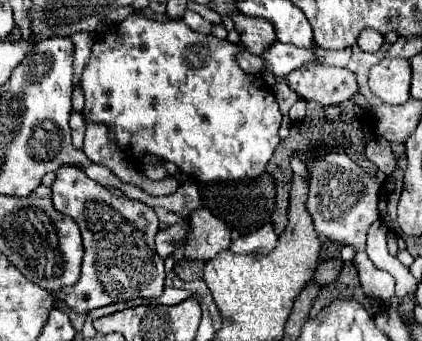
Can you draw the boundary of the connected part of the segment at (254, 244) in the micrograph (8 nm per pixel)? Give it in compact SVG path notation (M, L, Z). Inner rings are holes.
M272 224L262 226L254 234L242 236L230 244L230 250L234 254L270 254L278 244L278 236L274 232Z

